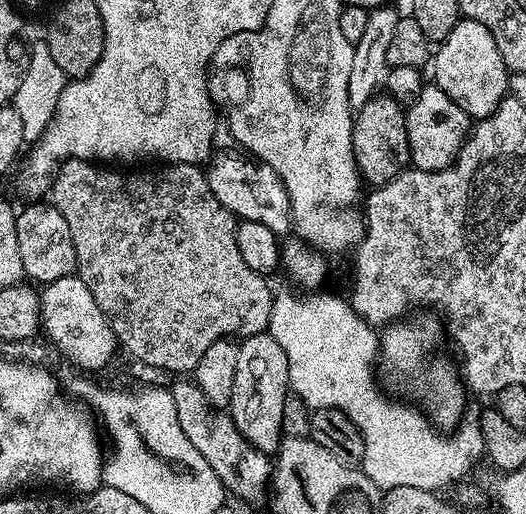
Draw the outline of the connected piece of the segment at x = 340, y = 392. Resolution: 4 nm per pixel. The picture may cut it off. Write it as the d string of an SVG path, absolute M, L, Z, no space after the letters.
M276 292L269 310L269 332L273 339L277 339L277 343L281 343L281 351L285 351L289 367L287 379L290 392L297 394L312 411L336 409L349 417L359 428L361 439L364 440L362 471L369 475L369 479L373 479L373 483L379 486L380 490L386 491L393 487L421 487L443 491L446 485L454 486L462 482L466 478L463 476L485 457L479 413L464 412L454 432L444 435L431 424L426 412L418 409L418 413L414 409L414 404L402 405L399 401L390 401L375 382L379 357L379 337L376 330L361 315L357 315L357 311L353 311L351 304L344 298L342 301L341 298L331 295L315 296L319 295L307 295L307 298L303 298L295 293Z

